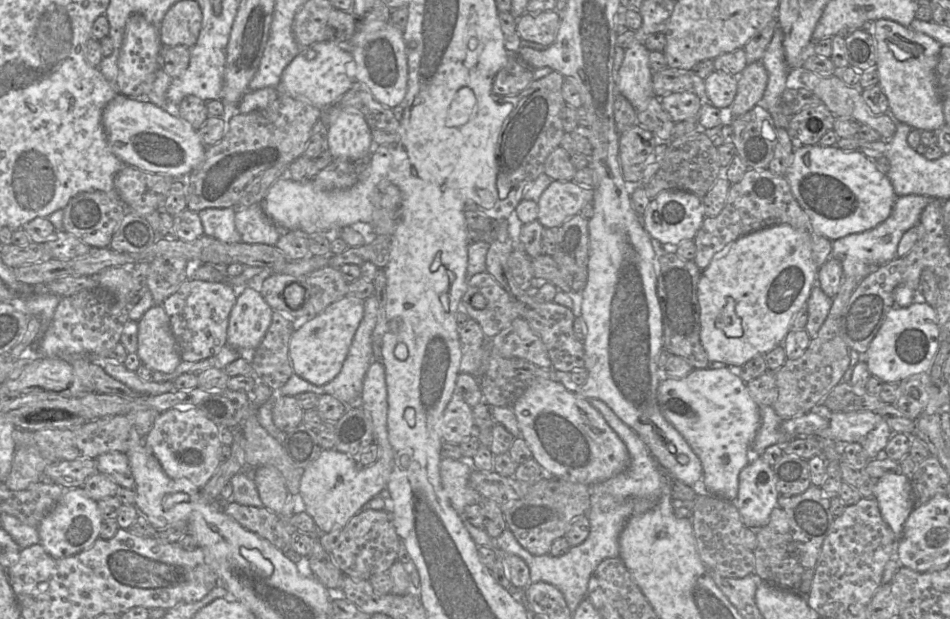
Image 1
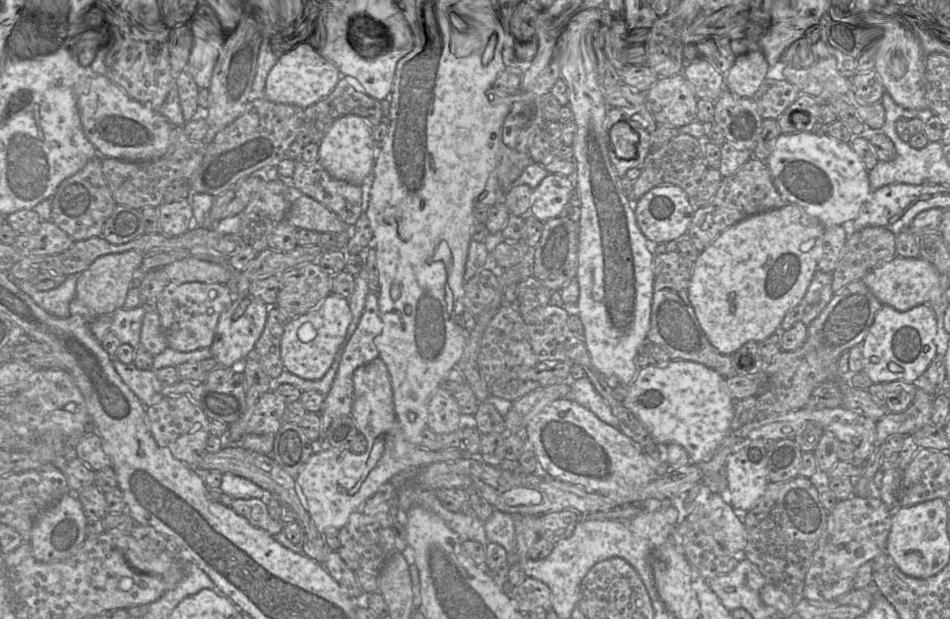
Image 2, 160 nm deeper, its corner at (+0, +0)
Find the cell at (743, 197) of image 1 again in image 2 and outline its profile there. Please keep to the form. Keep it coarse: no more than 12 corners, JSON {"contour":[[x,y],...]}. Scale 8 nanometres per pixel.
{"contour":[[751,157],[694,211],[701,253],[732,225],[786,204],[766,161]]}

